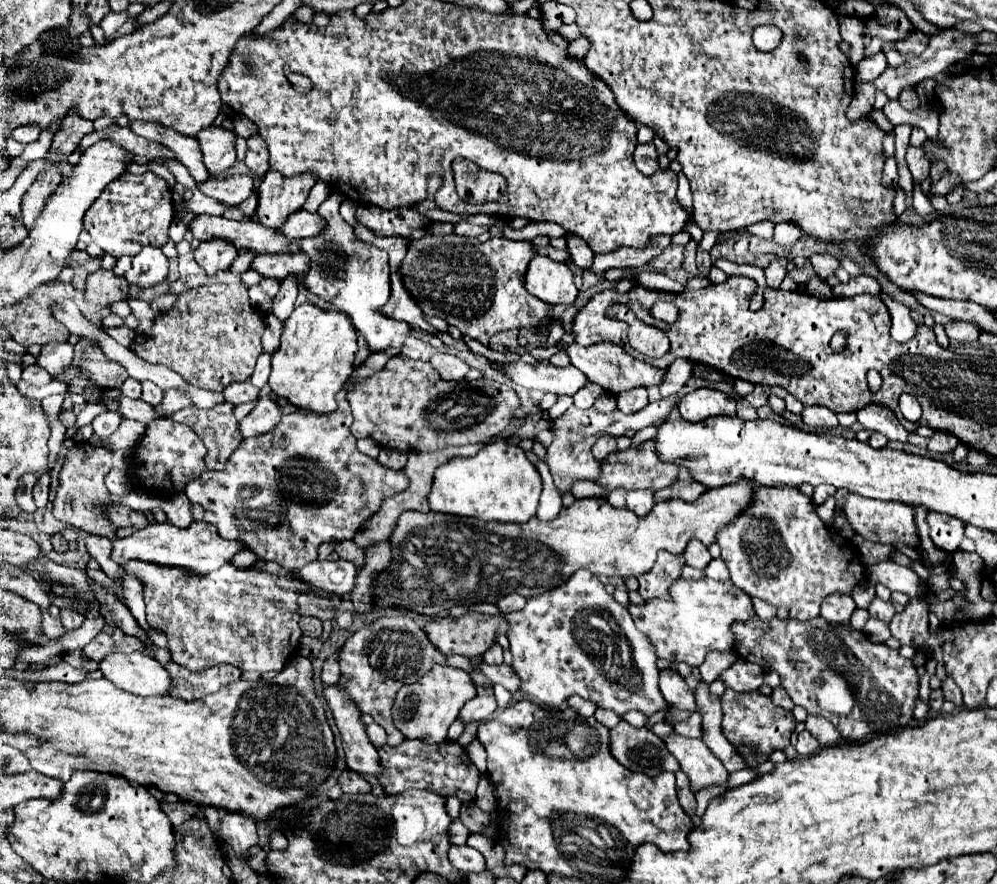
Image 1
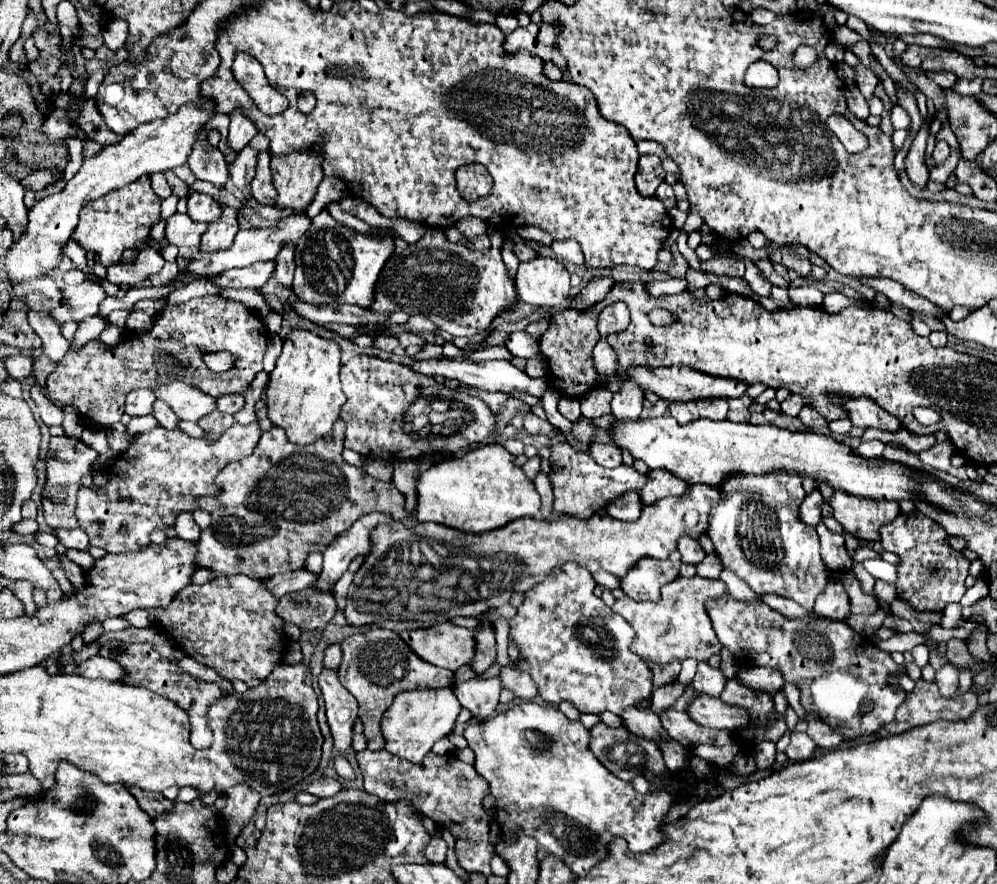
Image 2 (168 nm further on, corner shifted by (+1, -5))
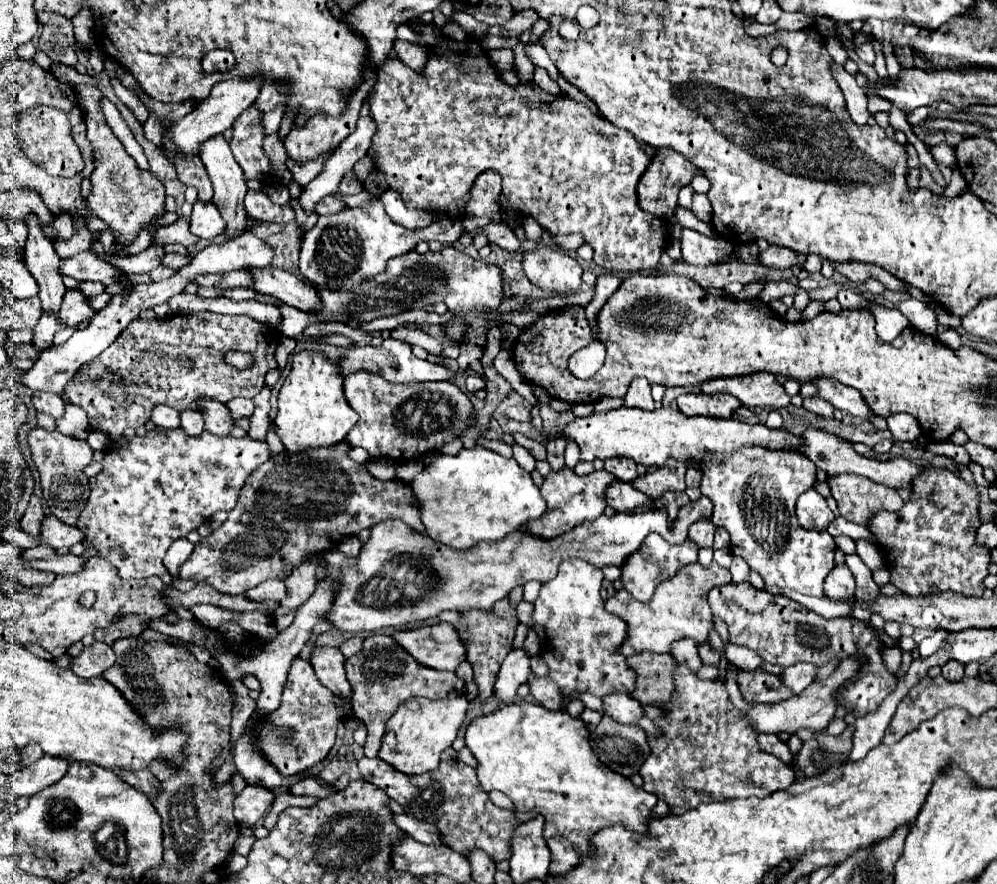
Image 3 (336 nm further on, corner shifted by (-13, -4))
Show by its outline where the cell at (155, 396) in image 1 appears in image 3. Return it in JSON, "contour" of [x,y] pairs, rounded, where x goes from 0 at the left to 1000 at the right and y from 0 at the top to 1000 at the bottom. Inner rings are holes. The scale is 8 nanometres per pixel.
{"contour":[[[187,463],[181,467],[181,476],[183,476],[183,485],[189,490],[189,492],[201,492],[205,488],[205,474],[203,474],[203,467],[197,465],[197,463]]]}

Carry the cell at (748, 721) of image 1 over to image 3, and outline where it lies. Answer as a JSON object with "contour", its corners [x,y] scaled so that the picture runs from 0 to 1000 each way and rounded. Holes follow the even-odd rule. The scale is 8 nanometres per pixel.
{"contour":[[[766,757],[756,759],[742,759],[740,761],[740,777],[744,782],[744,788],[750,795],[778,795],[794,788],[796,784],[784,775],[780,764],[774,764]]]}

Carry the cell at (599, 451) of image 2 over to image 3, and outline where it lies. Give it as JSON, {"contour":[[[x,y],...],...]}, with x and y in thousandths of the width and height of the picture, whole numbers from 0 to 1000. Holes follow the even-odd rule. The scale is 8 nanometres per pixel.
{"contour":[[[612,517],[610,521],[606,521],[606,531],[612,533],[618,542],[630,544],[630,546],[640,540],[638,524],[632,517]]]}

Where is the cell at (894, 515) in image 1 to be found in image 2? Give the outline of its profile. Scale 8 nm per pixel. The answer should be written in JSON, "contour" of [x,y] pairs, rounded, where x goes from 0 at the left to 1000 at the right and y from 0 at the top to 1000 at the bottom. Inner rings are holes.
{"contour":[[[837,554],[832,572],[835,584],[845,593],[845,597],[865,611],[881,611],[883,595],[895,590],[903,579],[901,568],[861,563],[845,559],[845,554]]]}

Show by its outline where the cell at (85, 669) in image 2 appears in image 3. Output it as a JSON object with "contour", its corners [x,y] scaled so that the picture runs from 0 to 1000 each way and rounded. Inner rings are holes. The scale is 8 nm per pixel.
{"contour":[[[94,727],[92,732],[84,732],[84,736],[74,745],[72,759],[78,766],[90,768],[104,764],[106,757],[110,757],[116,750],[116,743],[112,739],[112,732],[106,727]]]}

